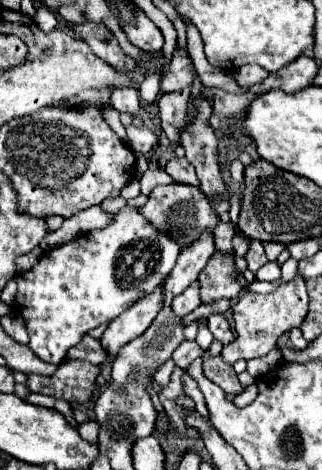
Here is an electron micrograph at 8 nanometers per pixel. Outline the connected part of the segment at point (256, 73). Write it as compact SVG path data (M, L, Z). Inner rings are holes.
M256 64L242 66L242 68L238 68L234 72L234 78L236 78L236 82L240 86L252 86L256 82L262 82L266 76L268 76L268 72L264 68L260 68L260 66L256 66Z

